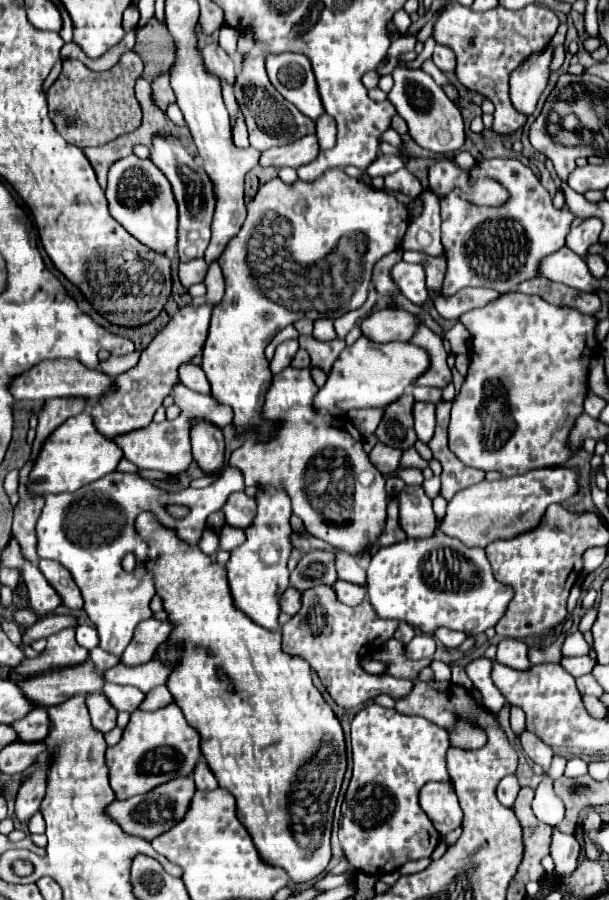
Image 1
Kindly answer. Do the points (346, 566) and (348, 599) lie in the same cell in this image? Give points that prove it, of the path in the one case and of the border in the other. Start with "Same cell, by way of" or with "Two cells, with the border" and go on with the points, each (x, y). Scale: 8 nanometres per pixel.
Two cells, with the border (338, 580), (343, 580), (349, 583), (354, 583), (355, 585), (367, 587)

